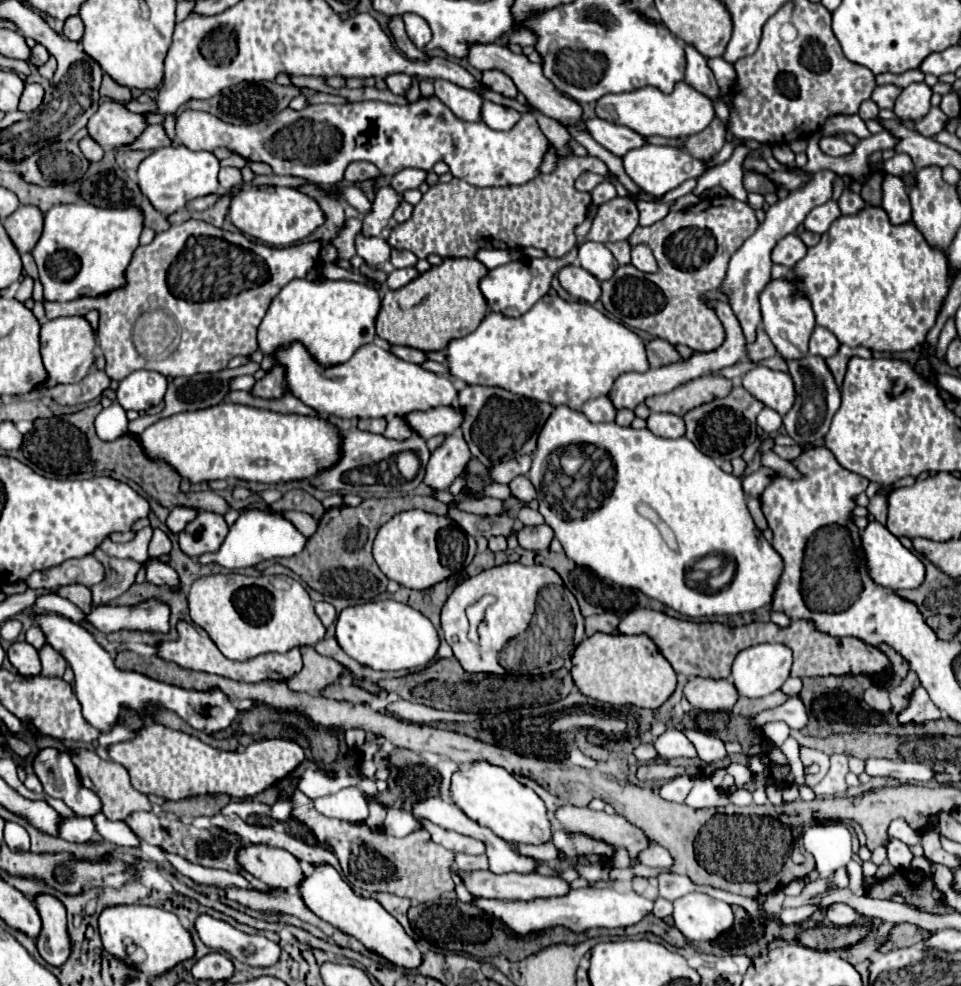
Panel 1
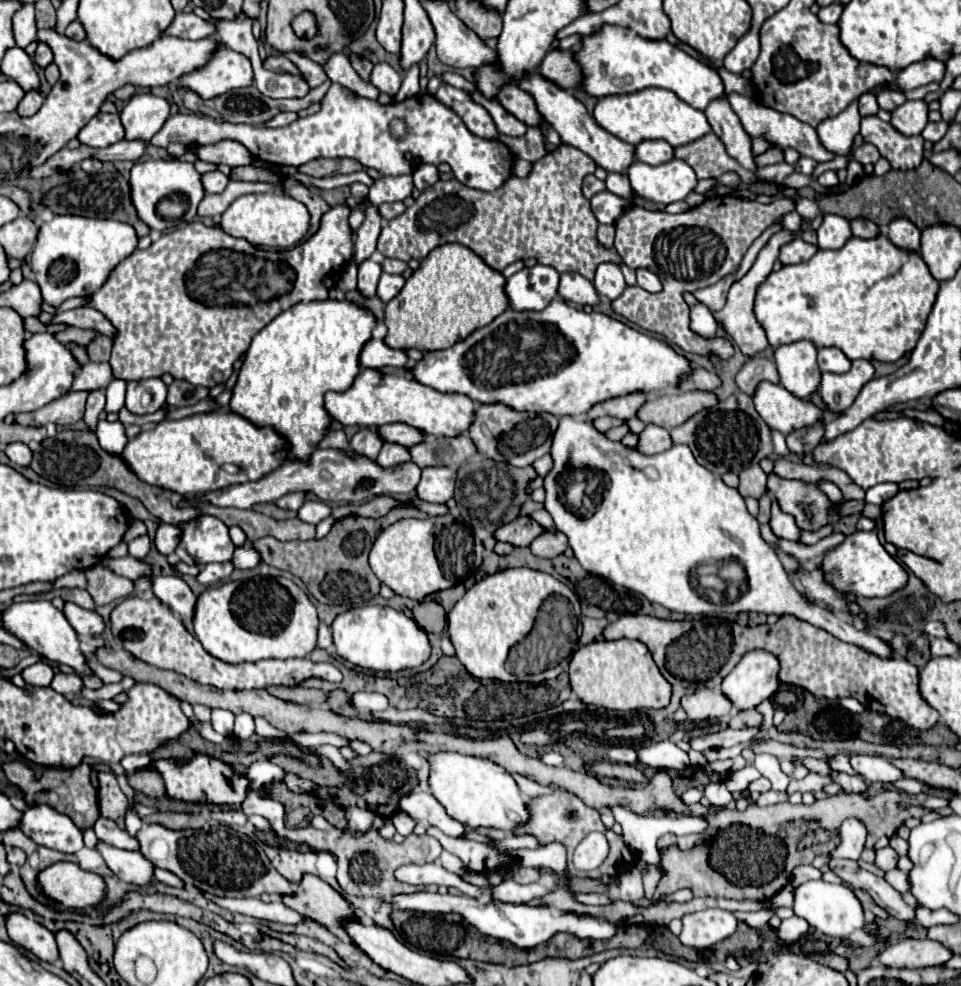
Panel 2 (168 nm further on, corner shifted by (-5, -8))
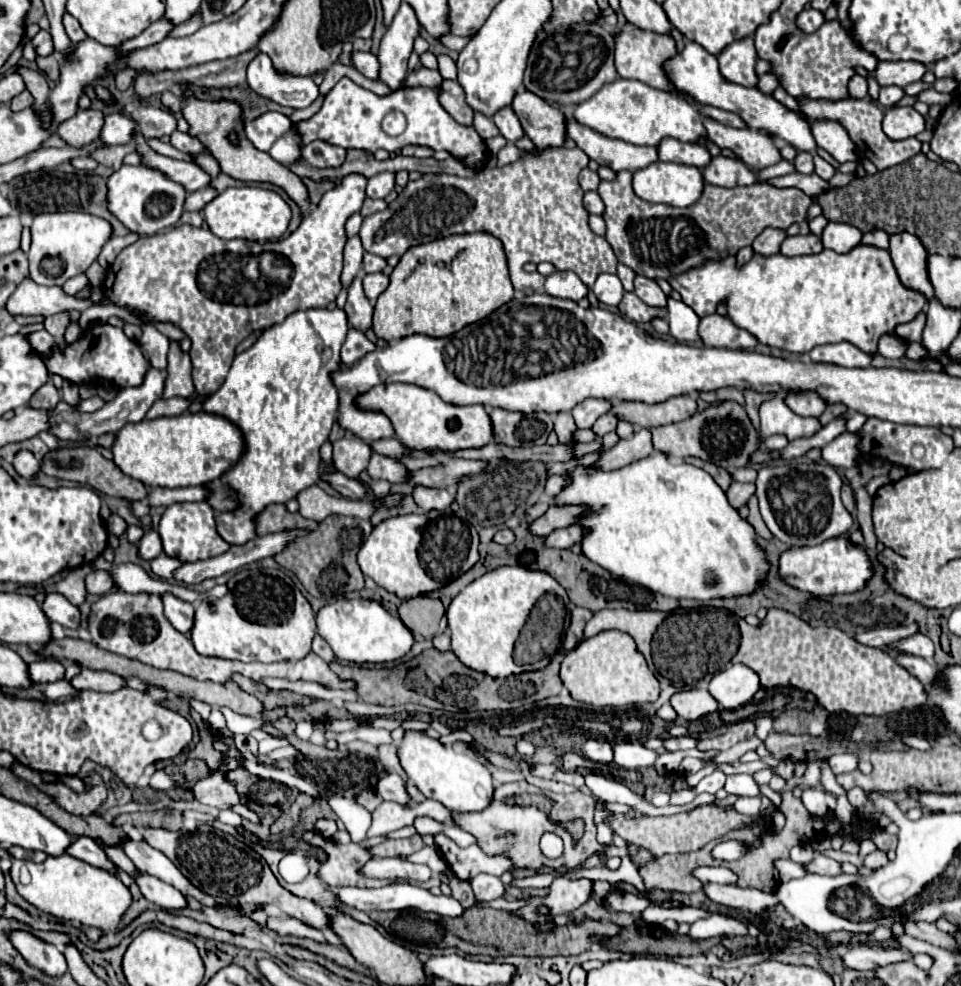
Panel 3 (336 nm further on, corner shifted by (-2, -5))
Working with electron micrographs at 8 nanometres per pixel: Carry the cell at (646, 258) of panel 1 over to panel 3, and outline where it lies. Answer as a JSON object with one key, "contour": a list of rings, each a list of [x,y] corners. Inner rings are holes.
{"contour":[[[636,275],[634,285],[636,285],[634,293],[636,293],[646,305],[654,305],[654,307],[666,305],[666,299],[668,299],[668,297],[664,295],[664,291],[660,289],[660,285],[658,285],[654,279],[648,279],[648,277],[644,277],[644,275]]]}

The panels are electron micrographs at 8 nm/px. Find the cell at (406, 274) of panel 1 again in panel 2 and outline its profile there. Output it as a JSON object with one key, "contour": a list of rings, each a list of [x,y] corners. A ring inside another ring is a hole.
{"contour":[[[381,274],[379,286],[377,286],[377,298],[387,304],[391,298],[395,298],[399,294],[399,290],[403,288],[403,284],[405,284],[405,278],[401,278],[401,276]]]}

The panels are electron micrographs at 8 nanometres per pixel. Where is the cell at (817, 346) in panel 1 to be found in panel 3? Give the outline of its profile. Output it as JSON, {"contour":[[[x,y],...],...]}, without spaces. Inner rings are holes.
{"contour":[[[842,341],[838,345],[818,345],[810,353],[814,363],[830,363],[840,367],[868,367],[872,357],[862,353],[858,347]]]}

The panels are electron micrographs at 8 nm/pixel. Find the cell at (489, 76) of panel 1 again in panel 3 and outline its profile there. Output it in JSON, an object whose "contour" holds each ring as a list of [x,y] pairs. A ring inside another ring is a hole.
{"contour":[[[522,89],[514,95],[512,109],[520,119],[524,133],[534,141],[538,149],[562,145],[566,135],[566,117],[556,105],[548,105],[538,95]]]}

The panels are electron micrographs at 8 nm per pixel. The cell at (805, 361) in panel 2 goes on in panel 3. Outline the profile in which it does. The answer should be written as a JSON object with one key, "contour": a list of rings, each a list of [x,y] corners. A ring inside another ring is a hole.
{"contour":[[[788,391],[784,397],[786,405],[802,417],[820,417],[826,403],[816,391]]]}

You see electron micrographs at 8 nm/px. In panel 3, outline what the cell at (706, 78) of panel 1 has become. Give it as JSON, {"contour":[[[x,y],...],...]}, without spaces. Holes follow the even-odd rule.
{"contour":[[[702,117],[702,123],[706,127],[708,137],[720,147],[734,151],[748,167],[762,169],[768,165],[778,163],[782,157],[778,149],[774,147],[774,141],[766,137],[762,131],[752,129],[734,129],[720,121],[714,121],[712,117]]]}

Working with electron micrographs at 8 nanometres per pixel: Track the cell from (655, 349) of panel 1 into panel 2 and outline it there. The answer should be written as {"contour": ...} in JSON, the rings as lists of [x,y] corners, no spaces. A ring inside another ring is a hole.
{"contour":[[[695,368],[691,372],[691,376],[687,376],[679,384],[679,390],[683,390],[683,392],[691,392],[691,390],[715,392],[719,386],[721,386],[721,378],[715,372],[709,372],[709,370],[703,370],[703,368]]]}

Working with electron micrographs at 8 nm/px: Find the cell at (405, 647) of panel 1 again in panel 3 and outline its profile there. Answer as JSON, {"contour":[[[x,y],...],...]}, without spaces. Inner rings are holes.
{"contour":[[[339,597],[332,605],[324,605],[316,613],[318,633],[328,641],[336,659],[350,663],[390,663],[404,657],[414,641],[410,629],[400,617],[390,615],[378,601],[372,599],[347,599]]]}

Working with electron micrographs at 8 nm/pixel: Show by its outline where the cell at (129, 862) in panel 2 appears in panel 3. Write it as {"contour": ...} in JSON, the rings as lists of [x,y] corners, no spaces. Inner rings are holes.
{"contour":[[[138,871],[138,875],[134,877],[134,881],[136,881],[136,885],[140,887],[142,895],[144,895],[148,901],[156,903],[158,907],[168,909],[168,911],[178,911],[178,909],[186,907],[184,895],[182,895],[178,889],[174,889],[172,885],[160,881],[158,877]]]}

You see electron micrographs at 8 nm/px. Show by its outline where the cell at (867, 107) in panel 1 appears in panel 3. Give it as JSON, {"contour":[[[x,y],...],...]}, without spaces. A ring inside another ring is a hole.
{"contour":[[[862,75],[854,77],[854,81],[850,81],[848,89],[850,89],[852,99],[866,99],[868,97],[868,83],[866,83],[866,79]]]}

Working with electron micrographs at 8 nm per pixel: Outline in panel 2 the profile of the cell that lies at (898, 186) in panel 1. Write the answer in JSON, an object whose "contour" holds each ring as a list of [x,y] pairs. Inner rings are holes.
{"contour":[[[897,218],[889,224],[889,240],[901,248],[901,250],[909,250],[909,252],[919,252],[921,246],[921,230],[911,224],[905,218]]]}

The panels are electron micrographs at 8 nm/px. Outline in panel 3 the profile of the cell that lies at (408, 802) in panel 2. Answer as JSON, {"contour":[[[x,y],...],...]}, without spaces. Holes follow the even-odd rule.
{"contour":[[[388,773],[378,781],[378,793],[386,801],[396,801],[400,805],[410,803],[410,795],[406,791],[406,781],[398,773]]]}

